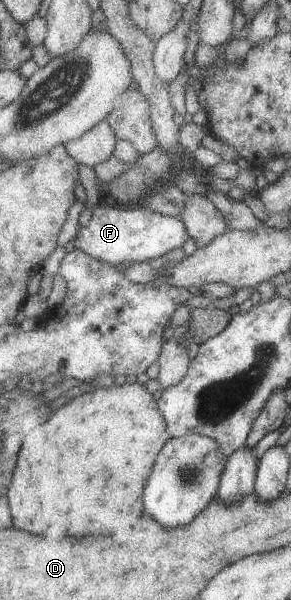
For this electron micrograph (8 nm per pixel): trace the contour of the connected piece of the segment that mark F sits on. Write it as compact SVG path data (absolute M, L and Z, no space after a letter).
M97 206L83 218L70 245L107 265L132 265L146 260L156 264L163 260L165 253L182 247L189 238L185 223L177 216L165 216L141 207L115 209Z

